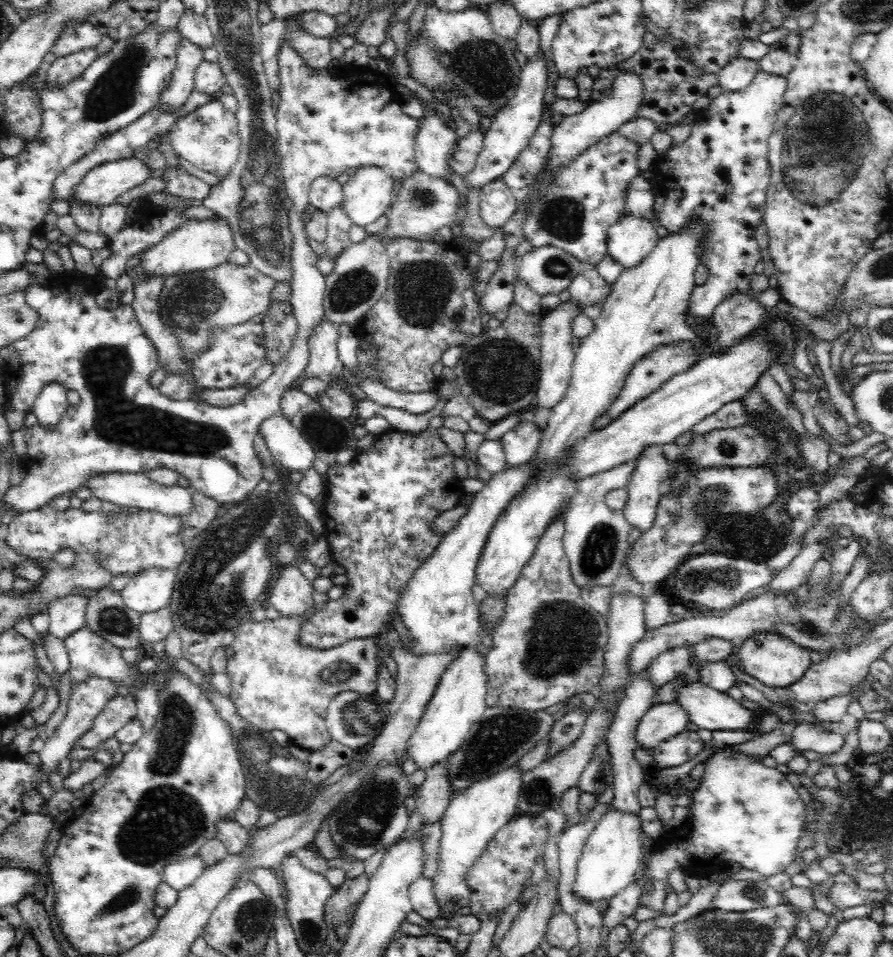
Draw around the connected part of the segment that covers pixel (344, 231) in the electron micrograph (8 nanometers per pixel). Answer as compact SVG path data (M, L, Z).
M340 200L332 210L327 213L327 236L325 239L326 251L332 257L338 257L353 243L349 240L349 231L353 222L344 210L343 201Z

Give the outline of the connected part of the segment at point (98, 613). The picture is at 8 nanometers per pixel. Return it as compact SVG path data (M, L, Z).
M109 586L96 590L90 597L90 602L86 610L86 627L102 637L110 645L120 649L139 648L143 641L139 634L141 615L134 610L128 609L124 604L121 592L112 590Z

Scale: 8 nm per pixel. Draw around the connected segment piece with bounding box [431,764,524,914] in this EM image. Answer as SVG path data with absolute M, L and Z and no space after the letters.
M512 764L482 780L476 780L457 796L451 797L440 820L443 832L439 844L440 866L436 875L431 878L441 914L446 910L454 914L460 906L466 906L470 902L470 891L464 883L464 875L475 864L480 852L486 848L486 842L496 834L496 830L500 830L508 820L518 816L517 804L523 772L524 770L517 768L517 764Z

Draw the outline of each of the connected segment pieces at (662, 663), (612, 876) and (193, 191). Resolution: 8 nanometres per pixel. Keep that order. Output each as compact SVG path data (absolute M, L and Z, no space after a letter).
M677 647L660 654L649 666L651 680L656 689L670 683L676 674L683 674L690 667L689 648Z
M610 809L596 817L594 830L588 834L582 848L576 872L575 894L587 902L608 900L618 890L638 881L642 871L643 846L641 845L642 823L639 814Z
M182 166L167 168L162 177L165 182L164 192L170 192L174 196L182 198L192 198L192 200L202 200L208 196L208 192L213 188L204 183L200 178L189 174Z

